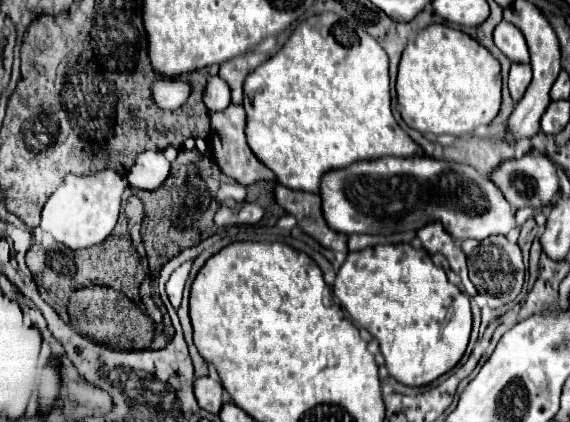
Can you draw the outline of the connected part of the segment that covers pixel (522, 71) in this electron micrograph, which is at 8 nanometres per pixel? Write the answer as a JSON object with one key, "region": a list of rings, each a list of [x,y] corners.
{"region":[[[511,64],[511,72],[509,72],[509,92],[513,96],[513,100],[521,100],[527,86],[531,82],[531,64]]]}

